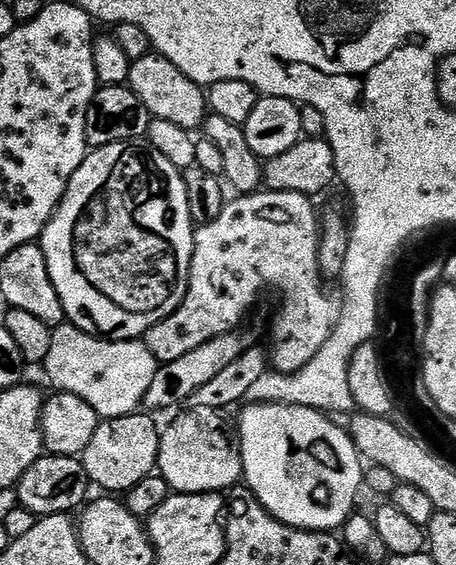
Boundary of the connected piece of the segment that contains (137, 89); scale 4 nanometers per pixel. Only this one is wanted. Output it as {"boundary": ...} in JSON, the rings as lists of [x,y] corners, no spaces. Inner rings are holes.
{"boundary":[[[153,54],[133,60],[127,87],[131,88],[132,93],[140,99],[142,106],[146,106],[152,119],[182,126],[182,130],[187,132],[195,133],[203,129],[204,122],[210,115],[205,89],[190,78],[186,78],[186,74],[182,74],[182,70],[174,66],[174,62],[161,56]]]}

